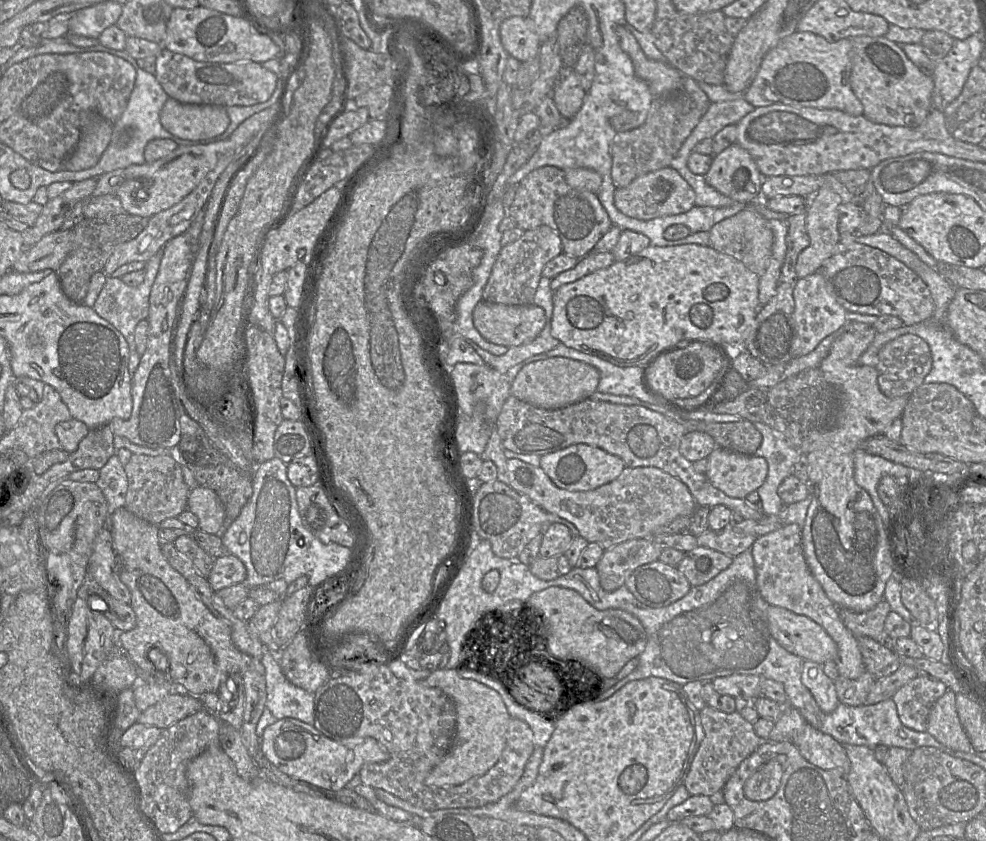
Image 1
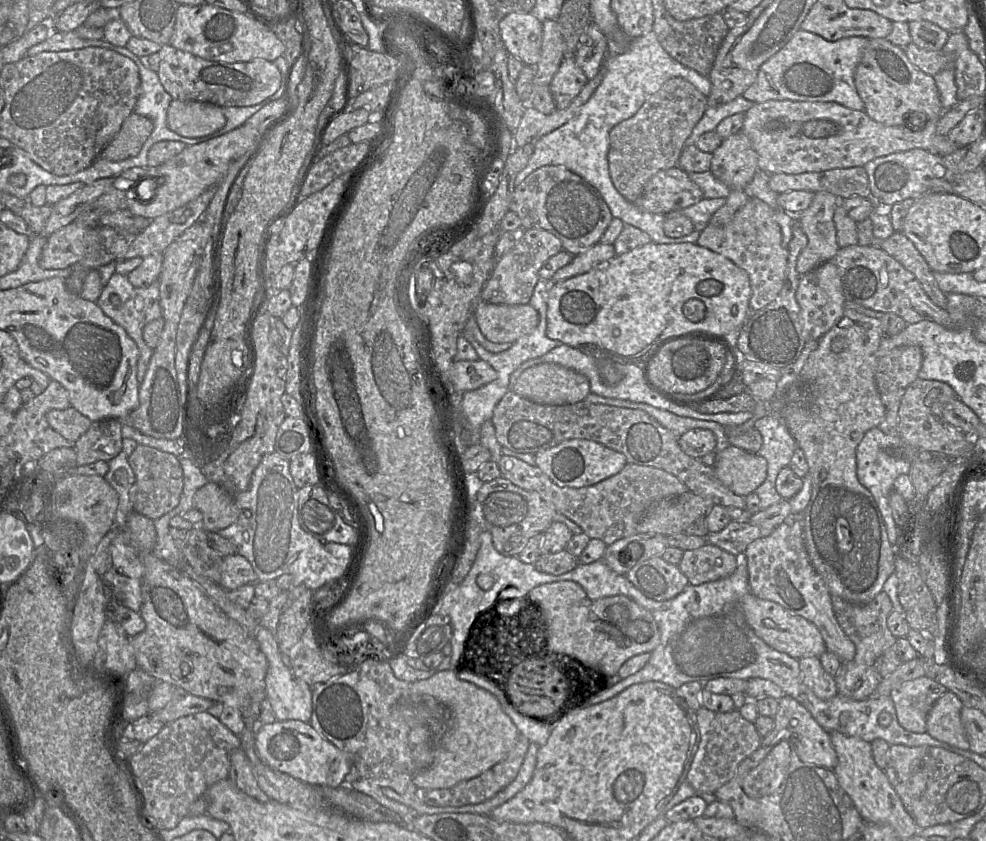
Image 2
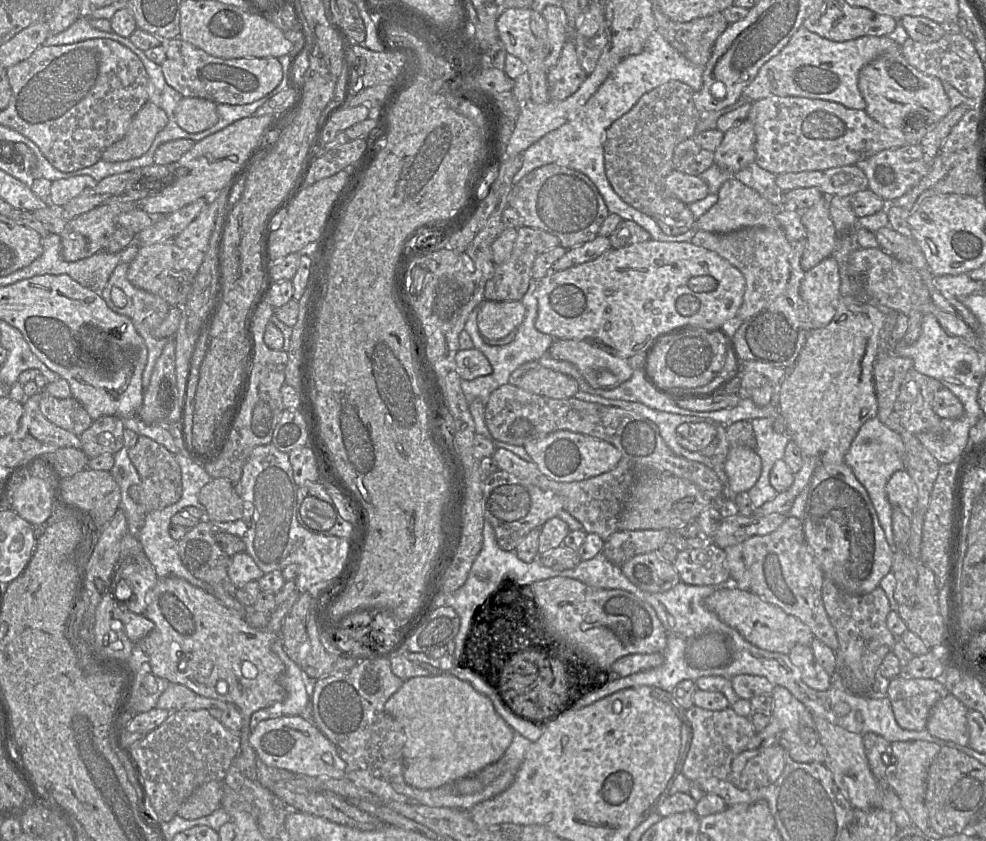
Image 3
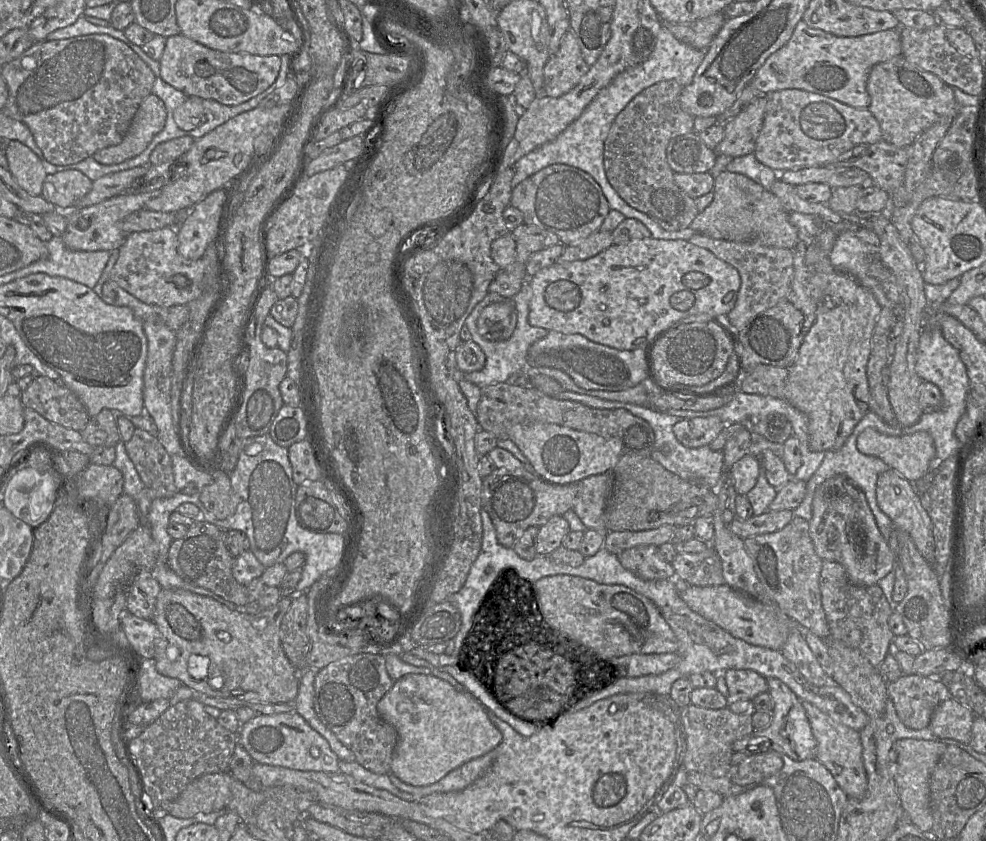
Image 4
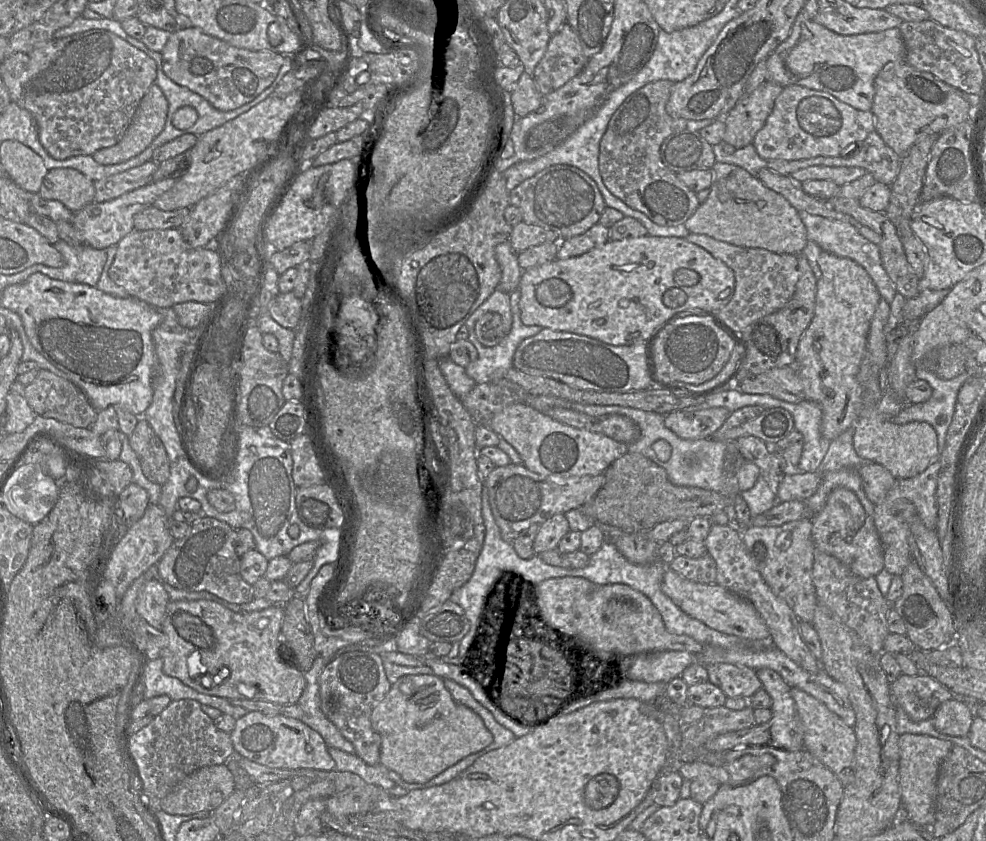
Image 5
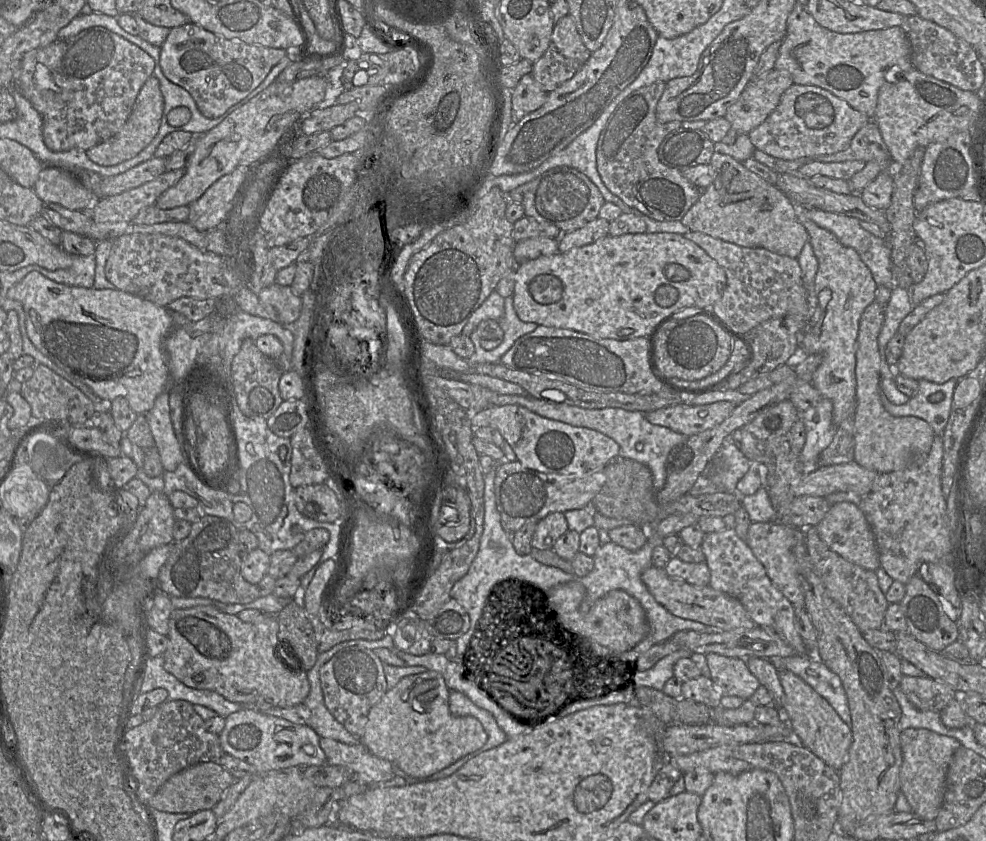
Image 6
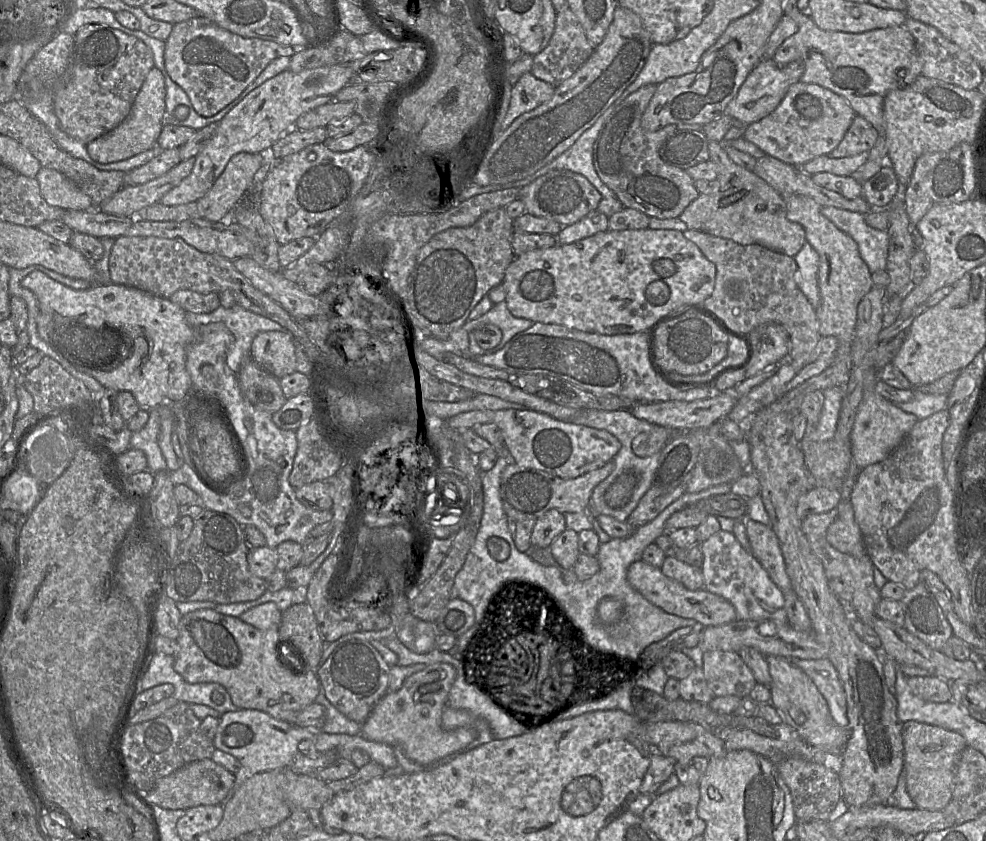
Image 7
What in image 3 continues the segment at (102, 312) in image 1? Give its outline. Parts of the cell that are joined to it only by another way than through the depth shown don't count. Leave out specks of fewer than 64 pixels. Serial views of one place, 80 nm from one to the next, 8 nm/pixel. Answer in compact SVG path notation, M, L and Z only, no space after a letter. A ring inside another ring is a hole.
M123 262L119 263L115 267L111 276L109 277L108 282L105 288L102 290L100 296L103 298L103 300L106 302L106 304L112 311L127 316L128 318L131 319L136 331L143 338L146 344L148 350L148 359L142 374L142 385L143 385L143 394L144 394L144 390L146 390L149 386L155 364L158 358L160 357L164 346L168 343L169 340L171 340L171 339L157 339L154 336L154 331L160 326L160 324L166 318L170 306L160 296L157 296L155 294L152 294L143 289L133 286L130 283L130 281L127 279L127 271L128 271L128 264ZM113 288L119 288L125 293L127 298L127 304L123 308L120 308L113 303L111 299L111 290Z

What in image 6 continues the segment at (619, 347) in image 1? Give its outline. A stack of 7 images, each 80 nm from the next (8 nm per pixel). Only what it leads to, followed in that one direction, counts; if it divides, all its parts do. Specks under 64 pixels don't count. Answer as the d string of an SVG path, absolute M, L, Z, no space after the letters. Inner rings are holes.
M667 232L607 235L596 242L565 253L541 256L516 264L514 309L523 322L565 328L595 338L630 340L646 337L667 317L689 307L709 310L727 285L725 271L696 243Z

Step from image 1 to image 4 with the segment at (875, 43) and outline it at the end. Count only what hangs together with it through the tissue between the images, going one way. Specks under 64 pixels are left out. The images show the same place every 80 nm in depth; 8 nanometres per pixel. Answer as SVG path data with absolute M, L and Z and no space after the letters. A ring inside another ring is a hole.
M902 54L874 65L866 89L870 96L867 109L878 121L883 139L897 147L909 147L923 131L943 118L955 118L959 112L953 88L935 74L909 63Z

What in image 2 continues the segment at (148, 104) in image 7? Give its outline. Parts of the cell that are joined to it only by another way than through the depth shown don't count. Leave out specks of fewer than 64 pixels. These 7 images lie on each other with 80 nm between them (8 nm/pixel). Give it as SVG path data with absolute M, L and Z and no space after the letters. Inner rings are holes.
M132 113L119 132L104 147L100 156L107 160L125 160L136 156L154 129L153 122L142 115Z

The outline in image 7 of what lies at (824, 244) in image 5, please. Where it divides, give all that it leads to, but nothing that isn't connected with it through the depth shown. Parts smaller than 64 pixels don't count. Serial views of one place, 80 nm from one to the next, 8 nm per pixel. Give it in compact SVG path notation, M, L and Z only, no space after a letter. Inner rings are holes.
M833 206L822 207L822 214L837 228L850 235L871 274L887 267L889 237L887 230L870 227L865 214Z

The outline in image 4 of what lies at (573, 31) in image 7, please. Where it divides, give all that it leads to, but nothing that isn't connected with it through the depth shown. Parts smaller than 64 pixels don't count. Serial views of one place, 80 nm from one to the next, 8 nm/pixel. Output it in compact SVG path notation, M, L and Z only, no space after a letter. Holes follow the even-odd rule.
M569 29L563 36L558 51L545 64L541 95L558 98L568 93L589 68L574 32Z

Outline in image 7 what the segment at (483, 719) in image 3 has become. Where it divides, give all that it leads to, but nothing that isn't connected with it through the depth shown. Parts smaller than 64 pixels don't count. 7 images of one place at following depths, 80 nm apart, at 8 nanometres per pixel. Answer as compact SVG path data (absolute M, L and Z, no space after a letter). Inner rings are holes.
M435 663L408 677L396 692L387 692L372 708L362 724L360 735L366 740L401 747L411 760L427 766L469 745L474 733L468 728L447 730L442 727L442 714L456 669L448 663Z

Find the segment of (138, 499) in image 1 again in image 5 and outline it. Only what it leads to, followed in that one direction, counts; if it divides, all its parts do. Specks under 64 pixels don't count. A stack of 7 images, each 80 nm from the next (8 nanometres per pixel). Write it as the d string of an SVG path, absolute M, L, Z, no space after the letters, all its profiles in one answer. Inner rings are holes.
M139 419L127 440L137 455L145 478L161 486L165 484L170 476L170 461L162 442L148 422Z

